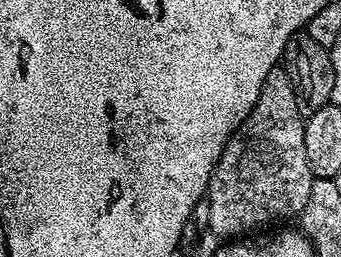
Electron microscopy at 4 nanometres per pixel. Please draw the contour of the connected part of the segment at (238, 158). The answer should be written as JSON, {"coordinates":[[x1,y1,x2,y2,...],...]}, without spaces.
{"coordinates":[[285,67,273,68,268,78,264,78,264,86,260,90,260,98,256,98,256,106,252,106,248,118,244,118,242,125,231,134,216,162,214,173,210,176,210,187,204,197,208,202,209,231,219,238,238,238,241,237,238,236,241,232,250,232,261,224,301,214,316,178,304,150,305,129,306,121,298,109,290,75,286,73]]}

